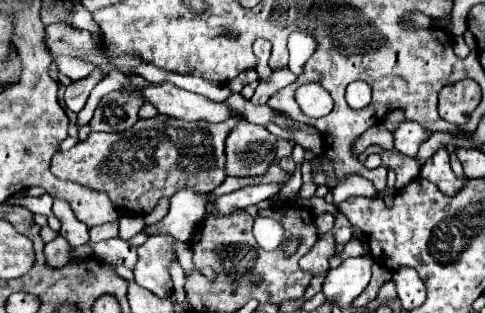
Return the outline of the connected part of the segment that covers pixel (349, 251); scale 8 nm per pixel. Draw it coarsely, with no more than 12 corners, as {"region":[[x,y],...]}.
{"region":[[351,239],[339,251],[339,257],[363,255],[359,239]]}

